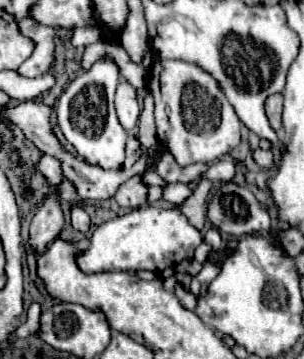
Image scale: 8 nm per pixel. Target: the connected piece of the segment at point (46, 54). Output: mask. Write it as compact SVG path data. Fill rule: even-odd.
M25 17L19 21L19 31L35 43L35 49L31 57L25 59L17 71L25 77L45 75L55 63L55 35L57 35L55 27Z

